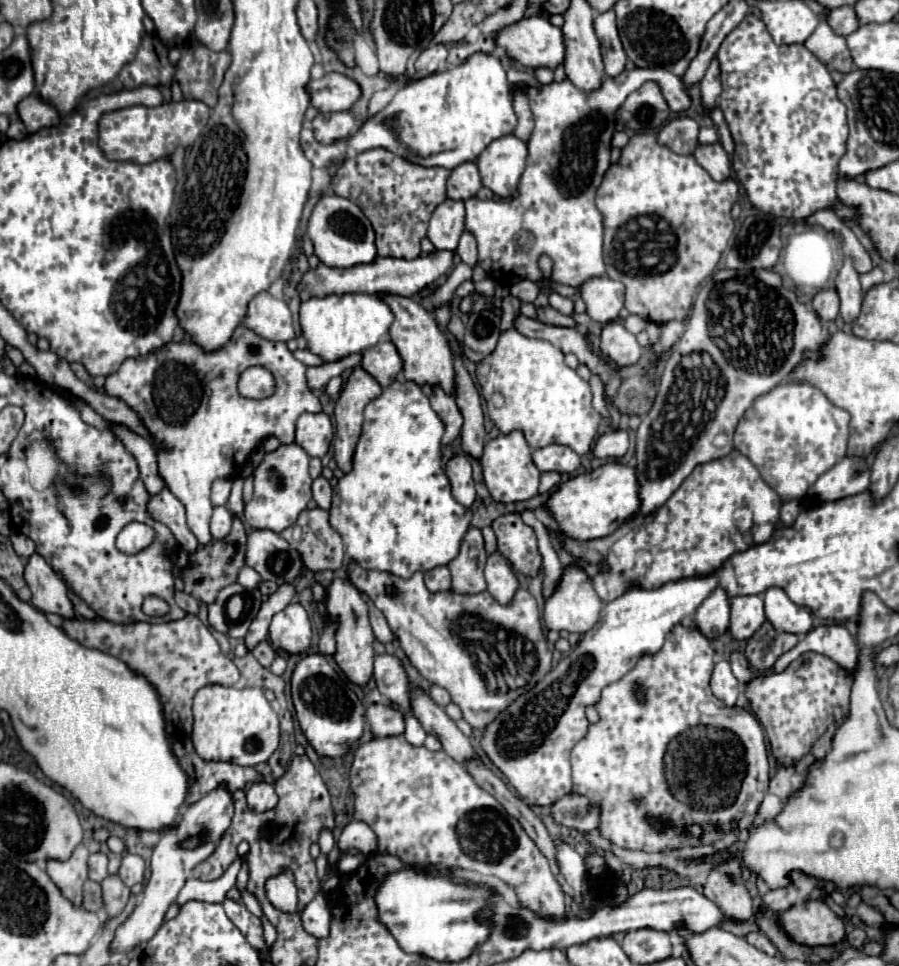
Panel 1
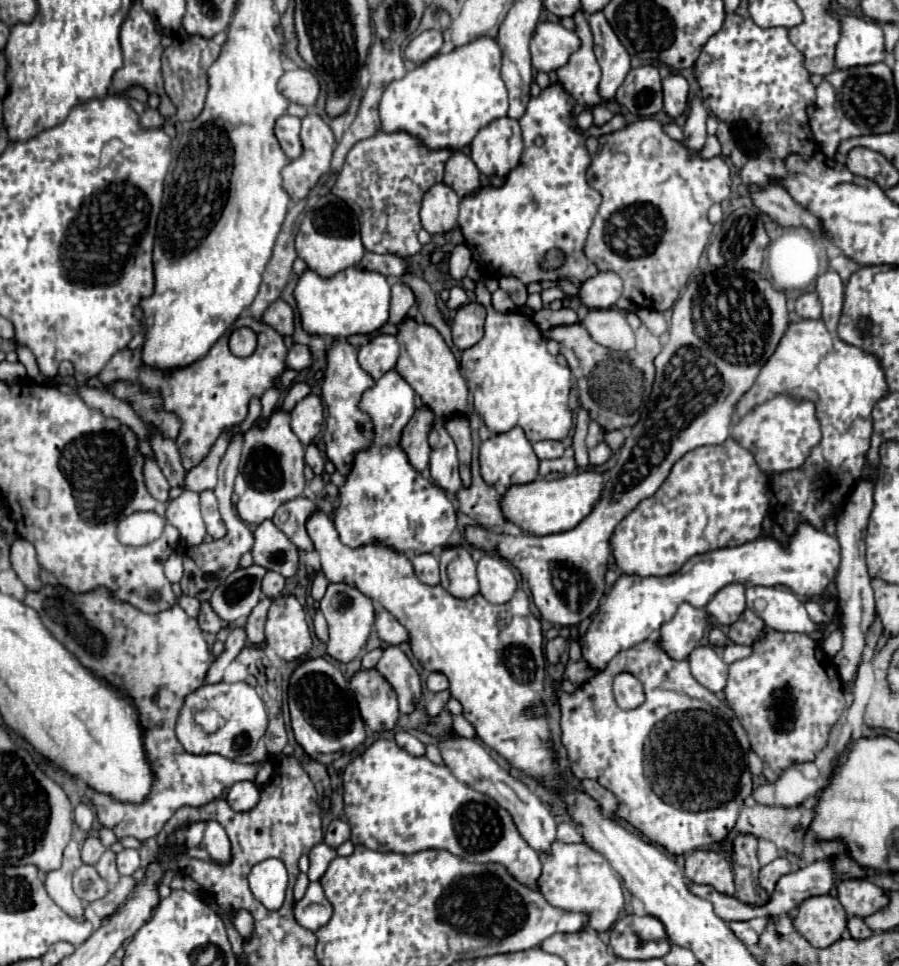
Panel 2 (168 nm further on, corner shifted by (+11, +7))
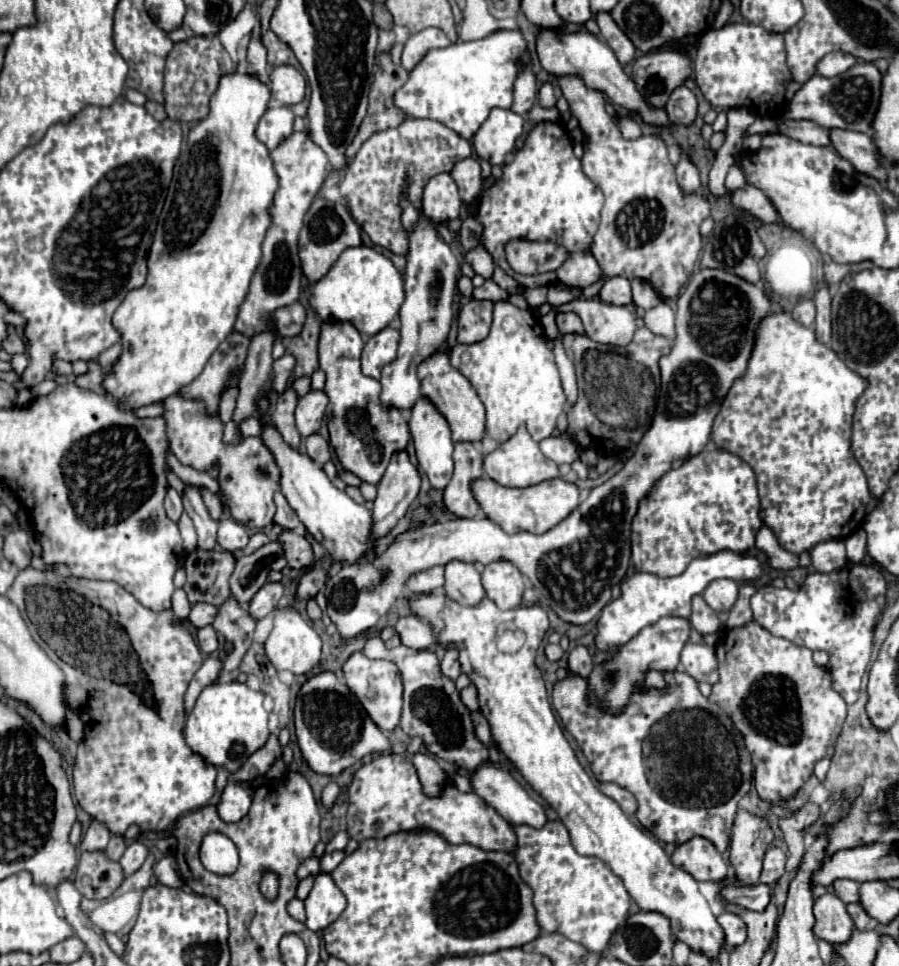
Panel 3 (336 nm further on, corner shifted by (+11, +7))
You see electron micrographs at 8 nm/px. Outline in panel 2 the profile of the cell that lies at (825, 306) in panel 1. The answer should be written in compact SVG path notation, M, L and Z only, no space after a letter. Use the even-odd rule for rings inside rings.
M801 294L795 302L795 312L801 318L821 318L821 304L817 294Z

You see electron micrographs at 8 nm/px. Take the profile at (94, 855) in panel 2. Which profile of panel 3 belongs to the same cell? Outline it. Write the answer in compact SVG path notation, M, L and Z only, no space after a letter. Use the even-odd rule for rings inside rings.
M93 820L89 830L85 832L79 848L81 848L81 852L99 852L99 850L105 850L109 838L111 838L109 830L103 824L99 824L97 820Z

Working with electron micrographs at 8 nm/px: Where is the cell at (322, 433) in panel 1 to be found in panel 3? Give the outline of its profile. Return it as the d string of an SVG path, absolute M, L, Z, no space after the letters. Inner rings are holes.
M309 390L303 398L299 398L295 420L297 420L297 430L303 438L319 432L327 404L329 398L325 396L325 392L317 392L317 390Z

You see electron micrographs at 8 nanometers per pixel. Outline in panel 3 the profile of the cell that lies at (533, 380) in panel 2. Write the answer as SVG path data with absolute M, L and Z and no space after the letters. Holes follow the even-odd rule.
M546 286L538 288L524 289L524 296L528 303L528 308L519 310L509 302L495 302L493 304L493 326L491 332L485 340L475 342L475 344L457 344L451 350L451 364L473 384L473 388L479 392L481 402L485 404L487 410L487 434L497 440L505 442L511 438L521 424L527 426L527 432L535 442L541 442L543 438L549 438L557 426L557 418L565 408L565 392L561 386L559 370L555 366L555 356L547 348L545 332L539 322L539 318L531 312L535 307L540 307L547 302L548 288Z

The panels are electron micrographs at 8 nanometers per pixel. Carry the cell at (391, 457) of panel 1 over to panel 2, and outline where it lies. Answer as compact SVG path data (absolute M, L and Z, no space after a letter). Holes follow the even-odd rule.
M389 370L381 380L375 382L373 388L369 388L361 398L361 410L369 412L375 428L373 446L365 452L359 452L355 456L351 474L347 476L345 486L339 488L341 504L335 506L335 526L339 530L339 536L343 544L357 548L359 544L369 544L371 540L393 546L399 552L413 550L417 554L431 552L437 548L445 548L455 532L457 526L457 512L453 504L447 500L443 490L439 490L433 482L425 480L415 468L411 468L405 452L399 448L399 436L409 418L415 412L415 392L405 382L403 376L397 374L397 370Z

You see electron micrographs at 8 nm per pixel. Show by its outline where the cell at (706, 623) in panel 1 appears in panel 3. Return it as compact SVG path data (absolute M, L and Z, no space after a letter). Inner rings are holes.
M667 616L647 628L643 628L635 638L631 638L625 646L621 646L611 660L597 664L591 676L587 678L589 690L591 690L591 702L601 704L601 708L619 712L627 702L635 688L643 686L643 674L647 670L659 670L659 672L673 672L679 664L679 656L683 646L689 642L691 622L687 618L679 616Z

